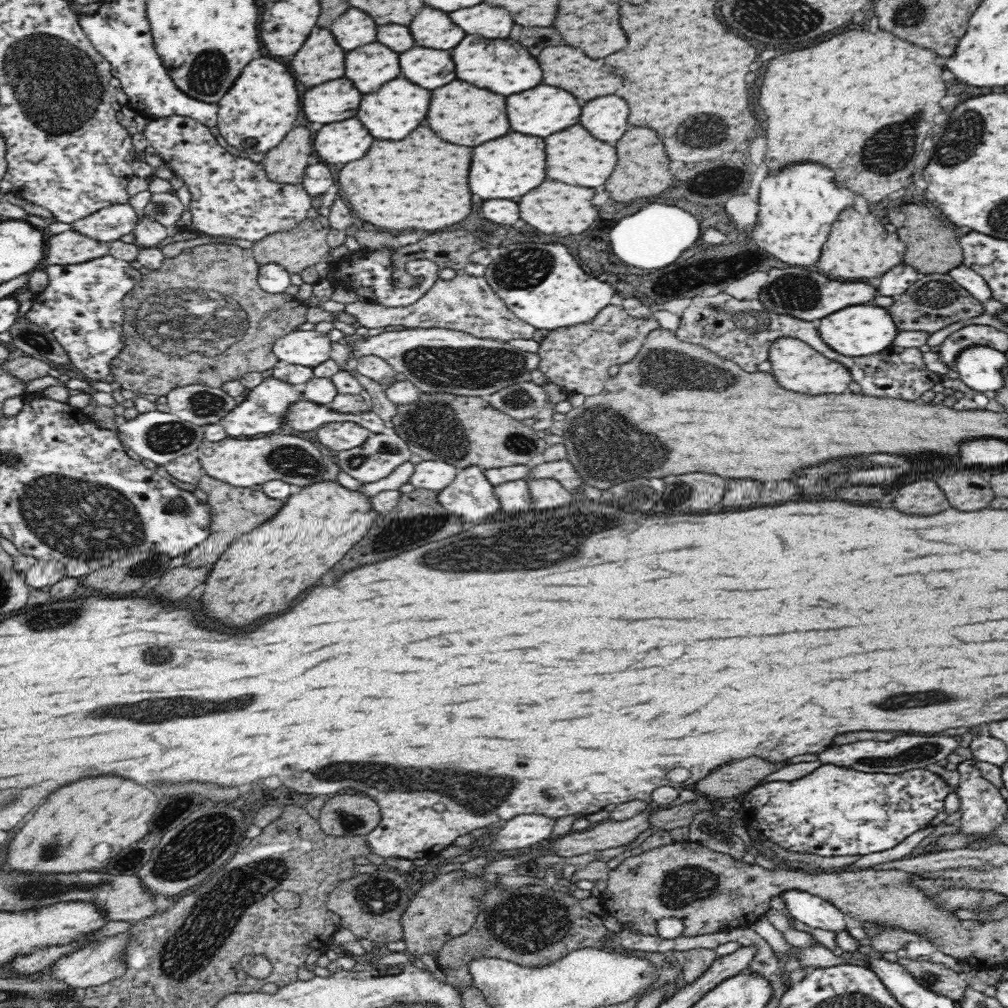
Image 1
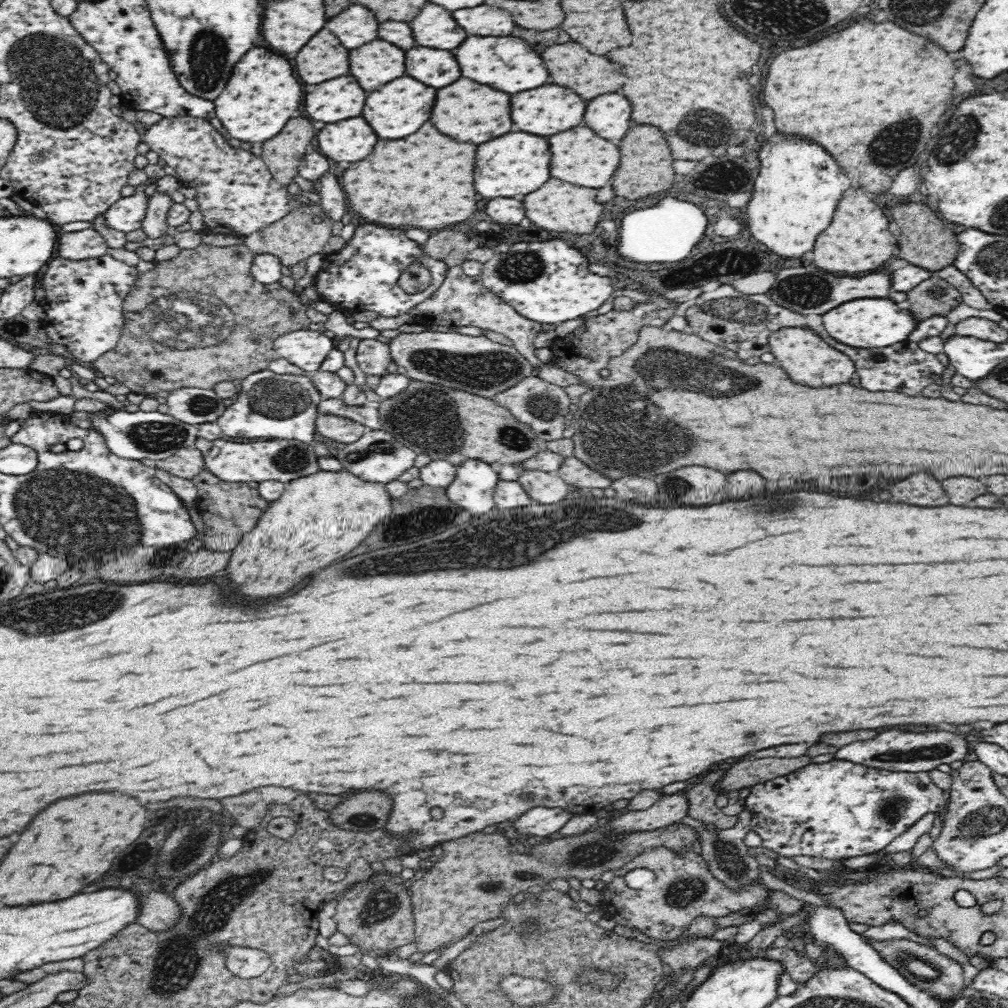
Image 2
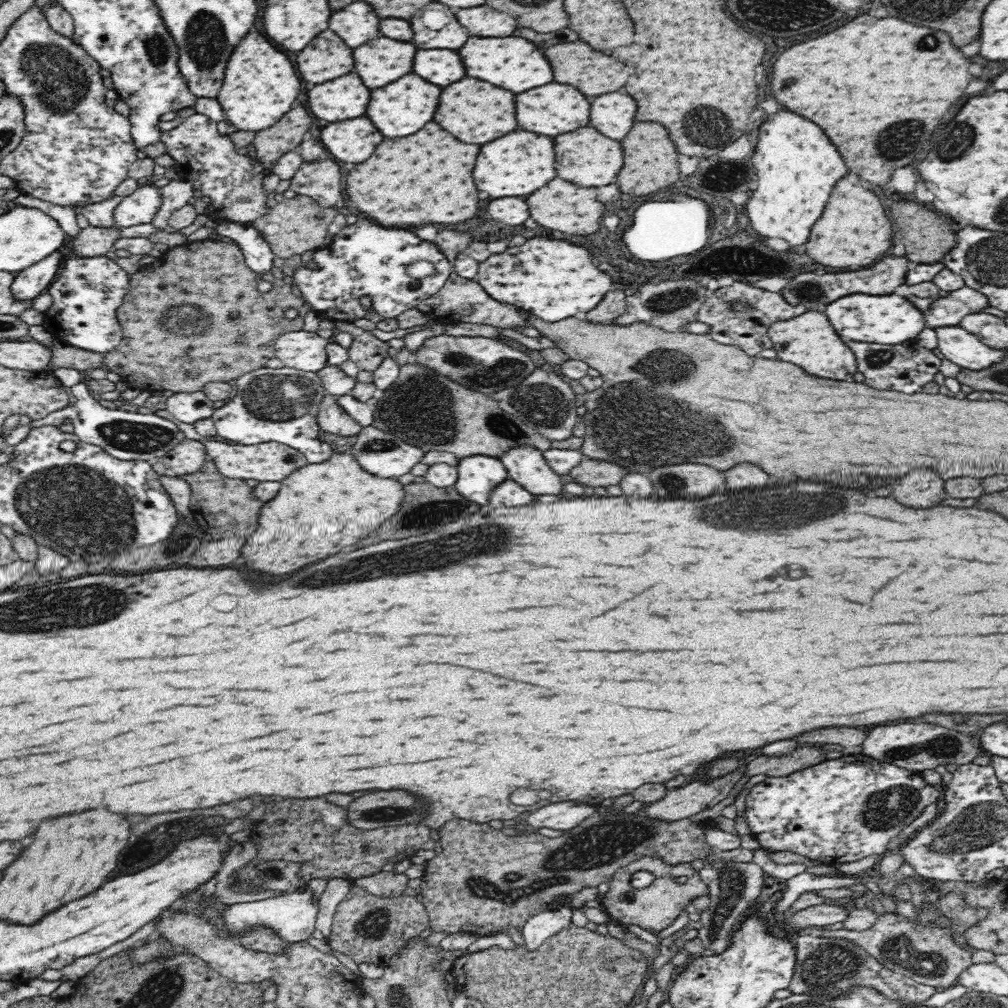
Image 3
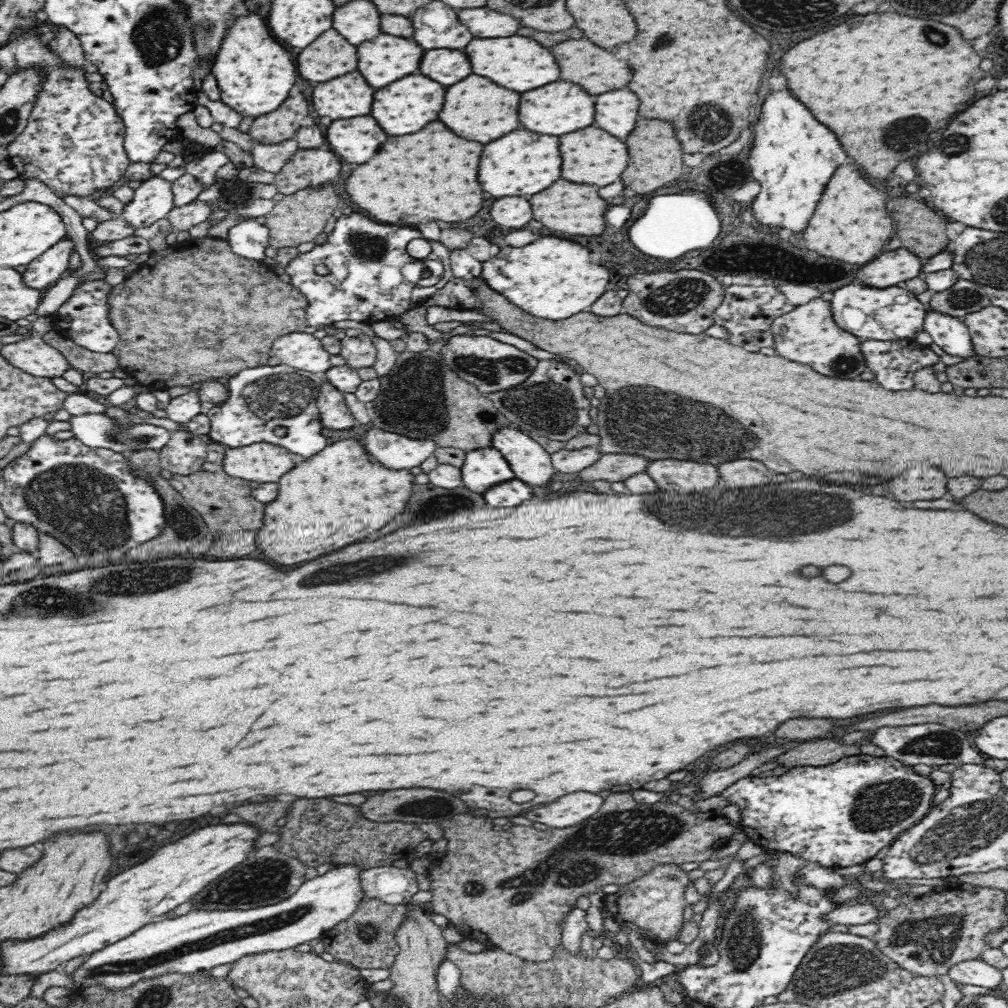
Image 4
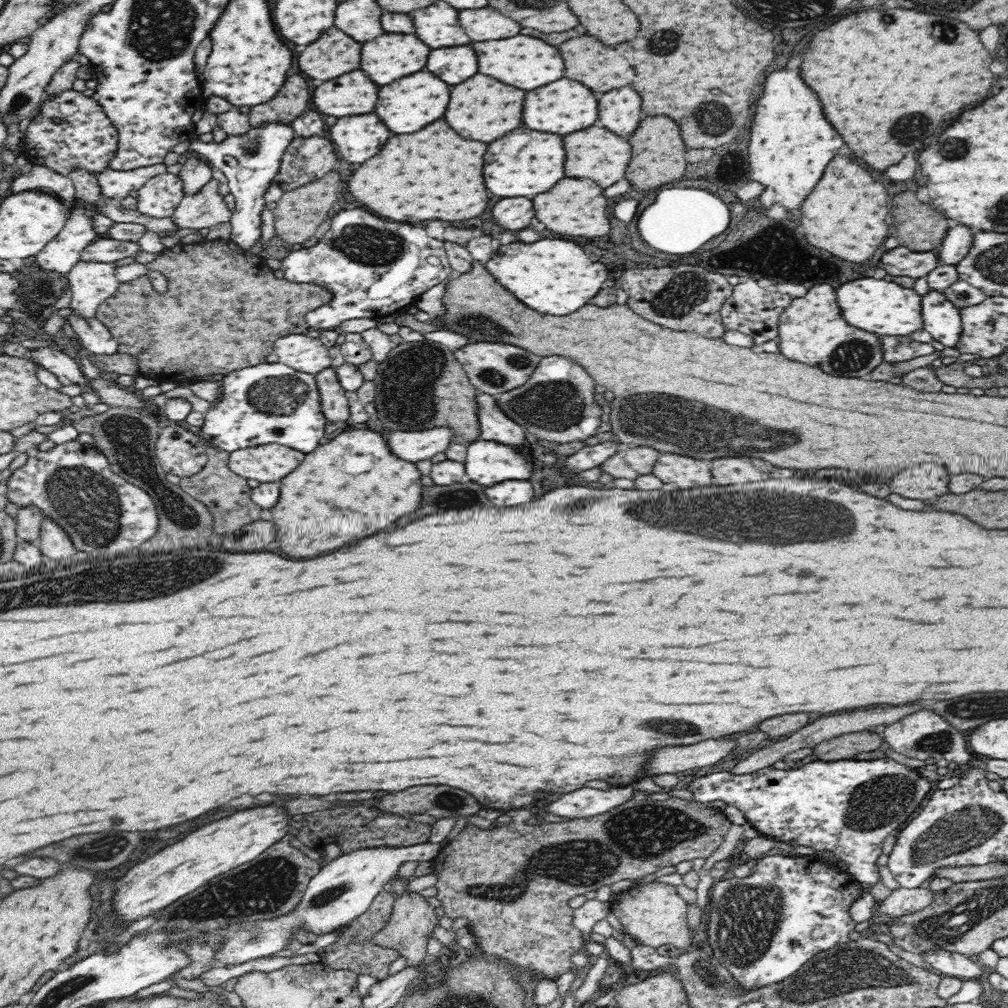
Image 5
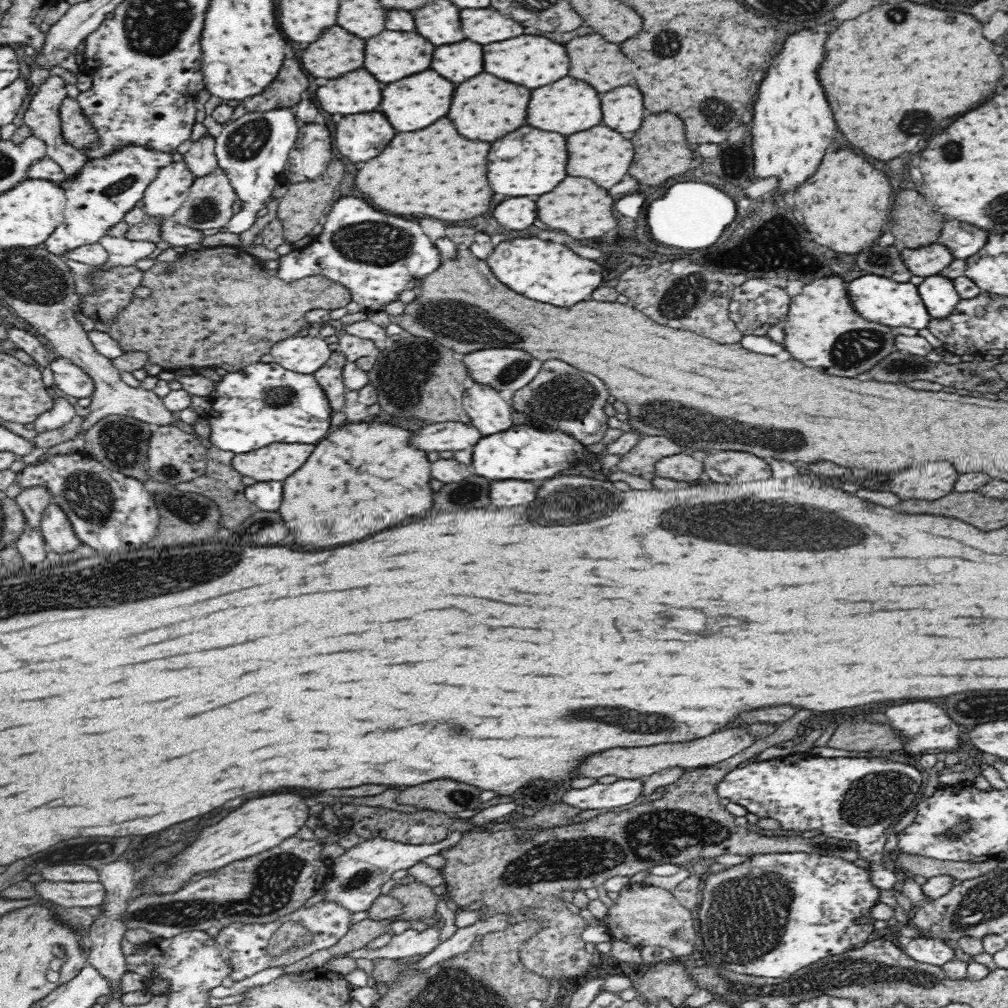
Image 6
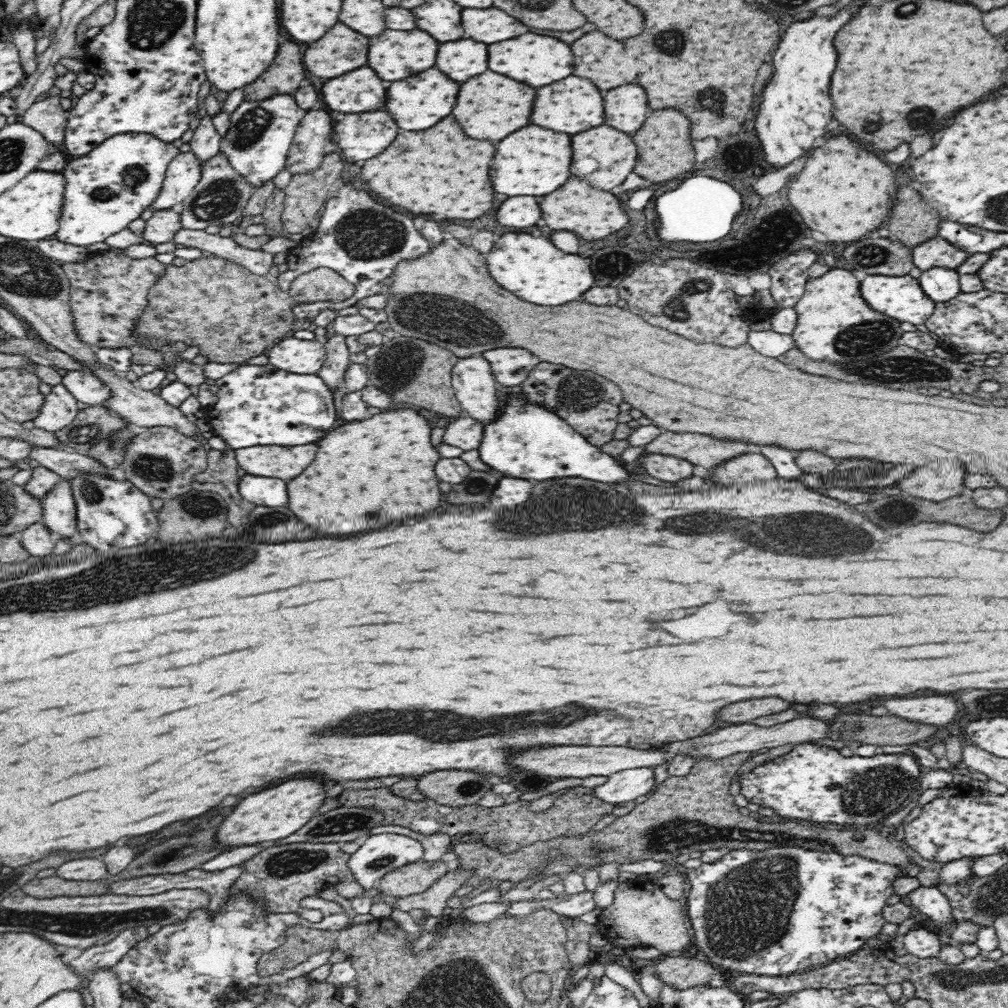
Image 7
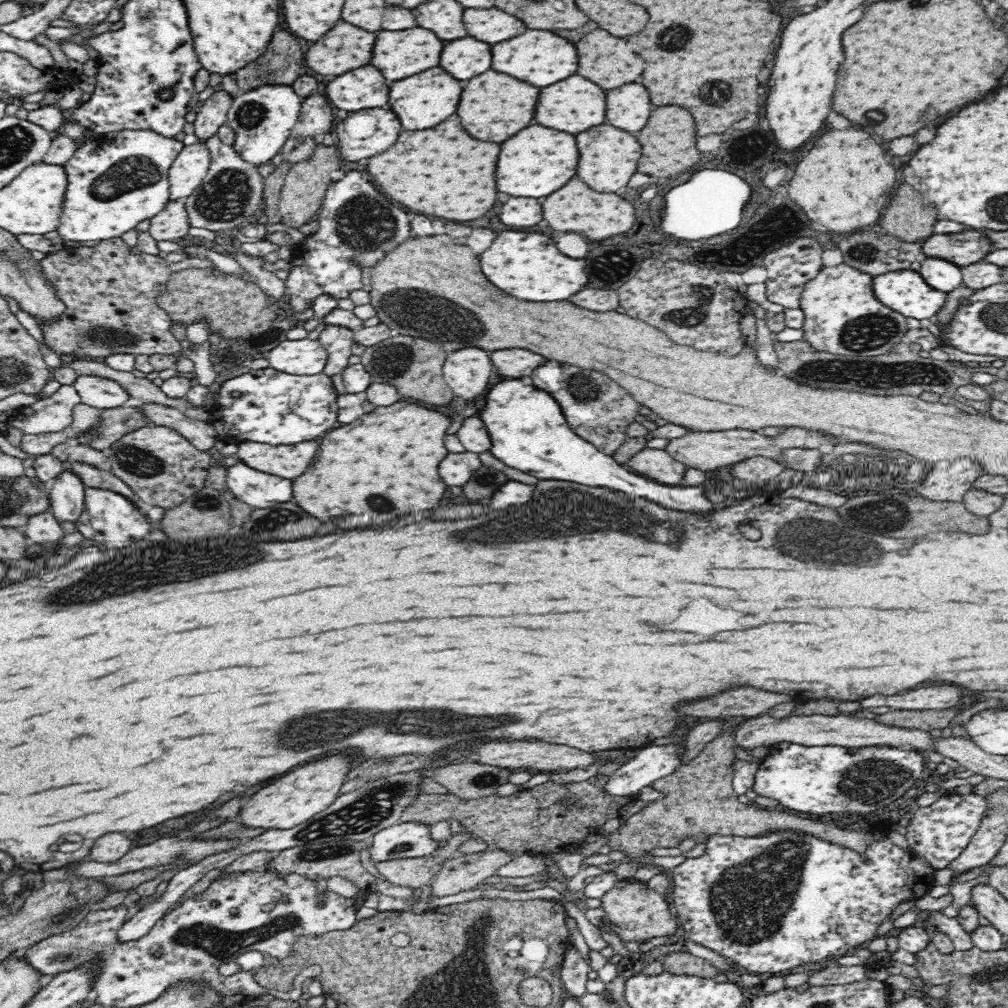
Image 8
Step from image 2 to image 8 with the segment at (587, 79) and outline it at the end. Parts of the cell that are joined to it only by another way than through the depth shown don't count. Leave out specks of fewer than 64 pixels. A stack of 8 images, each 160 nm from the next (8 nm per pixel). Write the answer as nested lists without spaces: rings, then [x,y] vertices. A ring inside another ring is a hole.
[[[602,28],[586,34],[576,44],[576,50],[578,50],[578,58],[580,58],[578,74],[582,74],[584,78],[590,78],[592,82],[598,82],[598,86],[602,86],[604,90],[612,90],[612,88],[618,88],[622,84],[634,82],[644,72],[644,66],[610,66],[610,64],[624,64],[624,50],[626,50],[626,60],[628,60],[626,64],[634,64],[632,62],[634,52],[628,48],[628,44],[622,38],[614,38]]]

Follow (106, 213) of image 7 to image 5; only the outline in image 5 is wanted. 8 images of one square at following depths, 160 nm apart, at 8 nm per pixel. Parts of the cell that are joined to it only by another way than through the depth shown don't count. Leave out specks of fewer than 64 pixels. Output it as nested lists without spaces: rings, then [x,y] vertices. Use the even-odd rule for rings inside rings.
[[[164,163],[131,170],[115,170],[108,167],[95,175],[95,178],[105,200],[121,202],[130,197],[130,192],[140,191],[152,178],[164,172],[167,172],[167,165]],[[77,202],[70,207],[69,218],[64,223],[61,232],[47,243],[47,246],[34,258],[42,269],[52,270],[67,274],[68,270],[76,264],[80,258],[80,252],[86,249],[92,242],[100,237],[94,230],[93,217],[96,214],[104,214],[98,205],[94,203]]]

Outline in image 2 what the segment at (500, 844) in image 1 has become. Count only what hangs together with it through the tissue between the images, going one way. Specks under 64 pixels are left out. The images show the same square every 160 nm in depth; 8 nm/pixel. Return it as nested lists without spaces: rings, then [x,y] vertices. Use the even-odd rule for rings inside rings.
[[[532,808],[514,823],[519,834],[549,836],[560,830],[576,813],[558,808]]]

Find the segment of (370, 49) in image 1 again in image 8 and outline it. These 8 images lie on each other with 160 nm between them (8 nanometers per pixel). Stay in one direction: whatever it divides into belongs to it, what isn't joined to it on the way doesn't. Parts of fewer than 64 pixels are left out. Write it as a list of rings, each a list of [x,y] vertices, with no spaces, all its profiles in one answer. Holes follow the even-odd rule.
[[[412,28],[412,30],[398,30],[398,32],[390,32],[390,30],[380,30],[378,32],[378,40],[374,44],[374,58],[372,64],[388,78],[388,80],[402,80],[408,78],[412,74],[424,72],[428,68],[438,66],[440,56],[442,56],[442,40],[424,28]]]

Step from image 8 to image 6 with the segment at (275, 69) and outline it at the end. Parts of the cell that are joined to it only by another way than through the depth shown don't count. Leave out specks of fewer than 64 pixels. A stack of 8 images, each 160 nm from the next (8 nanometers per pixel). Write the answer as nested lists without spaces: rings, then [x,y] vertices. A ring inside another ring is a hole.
[[[296,58],[284,60],[280,76],[270,82],[260,94],[254,94],[242,101],[248,112],[266,112],[280,106],[293,107],[302,98],[302,92],[308,88],[308,76],[302,72],[302,66]],[[282,74],[284,80],[280,78]]]

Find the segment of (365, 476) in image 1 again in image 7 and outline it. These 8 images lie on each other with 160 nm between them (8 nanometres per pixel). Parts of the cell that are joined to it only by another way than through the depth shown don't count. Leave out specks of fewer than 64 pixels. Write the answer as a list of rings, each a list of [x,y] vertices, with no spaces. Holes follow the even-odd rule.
[[[472,417],[458,418],[448,424],[444,432],[444,442],[458,446],[462,450],[476,450],[482,444],[485,425]]]

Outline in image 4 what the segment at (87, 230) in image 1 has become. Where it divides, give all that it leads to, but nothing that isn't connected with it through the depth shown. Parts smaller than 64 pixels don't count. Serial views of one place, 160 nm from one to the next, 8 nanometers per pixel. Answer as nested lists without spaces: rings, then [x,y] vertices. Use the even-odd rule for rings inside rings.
[[[155,176],[140,184],[134,198],[126,204],[122,215],[136,229],[152,226],[157,220],[167,218],[175,208],[172,183]]]

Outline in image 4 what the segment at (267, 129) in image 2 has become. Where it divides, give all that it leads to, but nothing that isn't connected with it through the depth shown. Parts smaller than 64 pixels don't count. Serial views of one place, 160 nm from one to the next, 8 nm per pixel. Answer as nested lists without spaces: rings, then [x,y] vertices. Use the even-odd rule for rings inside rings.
[[[252,12],[238,16],[230,26],[214,56],[210,72],[218,81],[221,101],[252,118],[276,110],[286,100],[298,74],[292,56],[272,38],[266,22]]]

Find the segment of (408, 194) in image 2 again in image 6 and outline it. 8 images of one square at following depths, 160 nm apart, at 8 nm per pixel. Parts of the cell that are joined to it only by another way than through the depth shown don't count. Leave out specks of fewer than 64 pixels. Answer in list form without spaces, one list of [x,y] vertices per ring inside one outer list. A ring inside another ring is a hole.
[[[440,118],[426,130],[418,130],[412,134],[396,134],[390,148],[386,148],[378,158],[372,158],[364,164],[362,170],[358,170],[356,186],[362,190],[362,194],[372,200],[374,206],[382,208],[390,214],[400,216],[430,216],[438,220],[470,220],[480,214],[484,214],[492,200],[492,190],[486,180],[486,164],[488,164],[488,152],[490,142],[470,142],[468,138],[462,138],[454,124],[448,118]]]

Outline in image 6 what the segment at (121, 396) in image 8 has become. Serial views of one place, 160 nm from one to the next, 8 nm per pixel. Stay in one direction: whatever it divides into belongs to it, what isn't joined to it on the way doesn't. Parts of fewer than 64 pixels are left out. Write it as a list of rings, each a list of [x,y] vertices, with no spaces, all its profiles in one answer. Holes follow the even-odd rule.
[[[64,357],[54,359],[49,366],[54,374],[55,389],[61,394],[70,397],[73,401],[79,398],[92,398],[94,381],[79,366]]]

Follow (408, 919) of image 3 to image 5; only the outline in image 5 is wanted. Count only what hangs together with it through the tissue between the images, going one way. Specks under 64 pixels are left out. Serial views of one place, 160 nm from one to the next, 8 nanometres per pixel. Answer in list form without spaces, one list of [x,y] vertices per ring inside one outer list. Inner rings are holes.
[[[388,890],[378,893],[377,897],[371,902],[369,909],[364,914],[355,918],[347,929],[344,929],[342,936],[332,945],[327,946],[321,951],[322,962],[334,970],[349,970],[357,975],[366,974],[373,976],[377,981],[388,976],[389,965],[401,954],[396,950],[390,950],[380,945],[373,945],[368,942],[368,938],[376,935],[388,922],[395,903],[395,896]]]

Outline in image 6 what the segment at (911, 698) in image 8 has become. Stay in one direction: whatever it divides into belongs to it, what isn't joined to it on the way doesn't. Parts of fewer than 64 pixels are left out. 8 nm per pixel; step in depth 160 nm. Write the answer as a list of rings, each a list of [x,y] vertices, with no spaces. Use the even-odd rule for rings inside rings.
[[[908,702],[908,704],[898,704],[890,706],[886,710],[888,722],[900,730],[900,734],[905,738],[905,753],[922,754],[924,752],[953,752],[958,750],[958,738],[960,738],[960,728],[954,724],[954,720],[946,714],[944,708],[940,708],[934,702]]]

